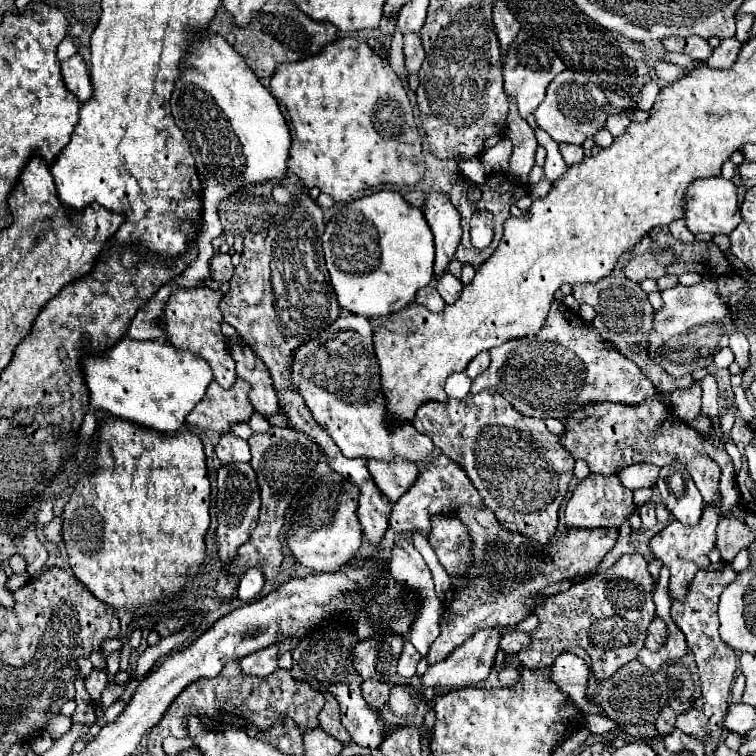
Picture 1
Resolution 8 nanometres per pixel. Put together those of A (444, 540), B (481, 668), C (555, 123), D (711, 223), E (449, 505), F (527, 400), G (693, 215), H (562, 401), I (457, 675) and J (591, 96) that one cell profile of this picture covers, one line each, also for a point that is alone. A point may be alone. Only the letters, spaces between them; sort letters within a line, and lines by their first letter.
A
B I
C J
D G
E
F H

